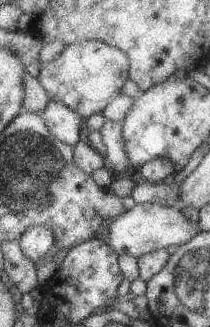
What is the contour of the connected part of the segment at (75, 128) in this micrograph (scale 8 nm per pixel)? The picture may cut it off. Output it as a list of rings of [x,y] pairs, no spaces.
[[[49,100],[40,116],[50,134],[59,142],[70,147],[74,147],[79,142],[82,117],[77,113]]]

